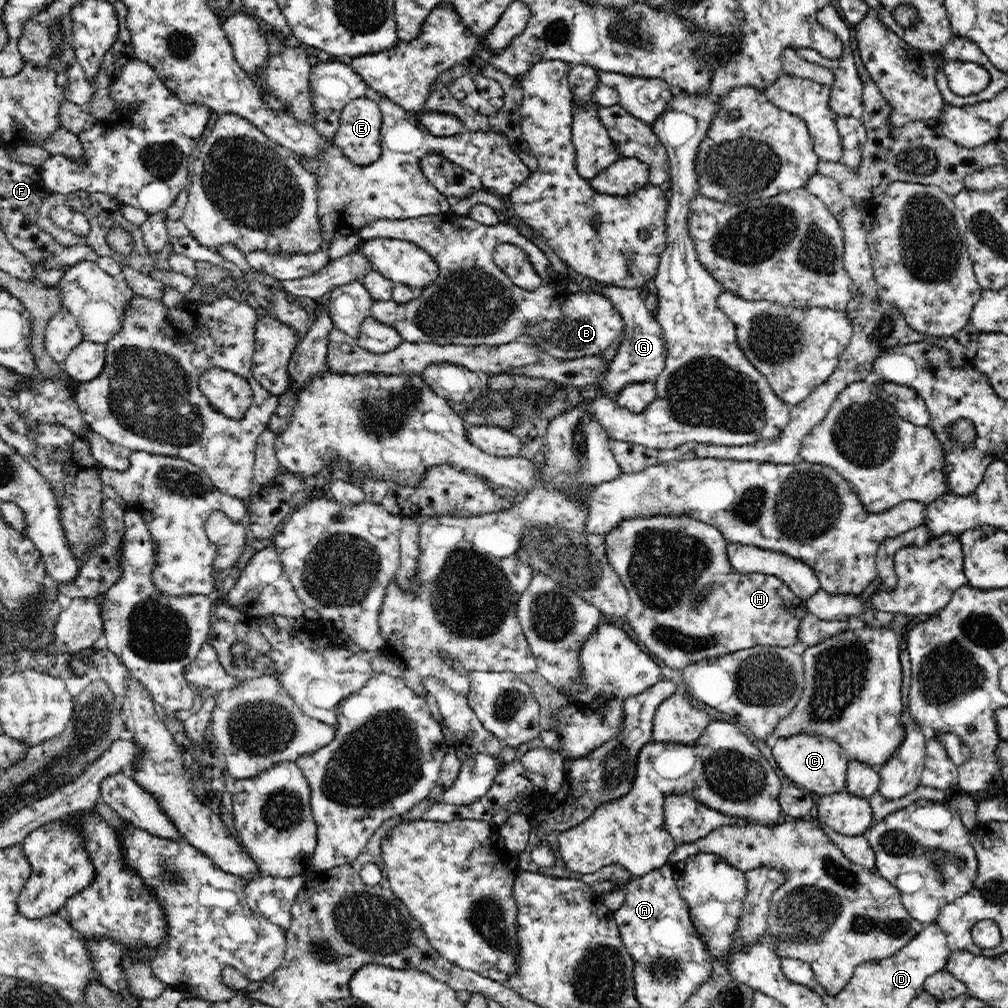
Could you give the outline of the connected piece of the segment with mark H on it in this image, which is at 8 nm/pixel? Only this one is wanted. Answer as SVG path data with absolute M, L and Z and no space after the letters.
M652 515L622 519L618 523L618 526L612 528L605 535L604 546L606 556L610 560L611 566L618 572L620 580L623 581L631 599L626 620L630 624L630 627L632 627L634 634L638 636L640 644L646 646L652 654L656 654L662 662L665 662L666 666L682 671L689 664L701 660L710 660L714 657L752 648L756 645L777 646L780 648L790 647L795 651L802 648L801 642L797 639L798 630L800 630L800 621L805 614L810 613L805 600L802 600L799 596L795 596L791 588L788 588L788 585L784 584L783 580L776 578L776 576L762 573L740 574L739 572L735 572L735 568L732 568L728 562L727 540L715 526L694 519L690 515Z

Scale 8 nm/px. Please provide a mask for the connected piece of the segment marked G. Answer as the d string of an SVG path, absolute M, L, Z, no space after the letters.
M597 280L595 282L602 288L601 293L614 303L614 307L622 315L624 323L624 335L616 356L599 380L599 388L603 391L604 397L613 398L630 384L644 382L655 384L657 377L664 371L667 349L660 323L655 320L654 314L646 308L644 300L640 296L640 288L618 288L617 286L607 286Z

